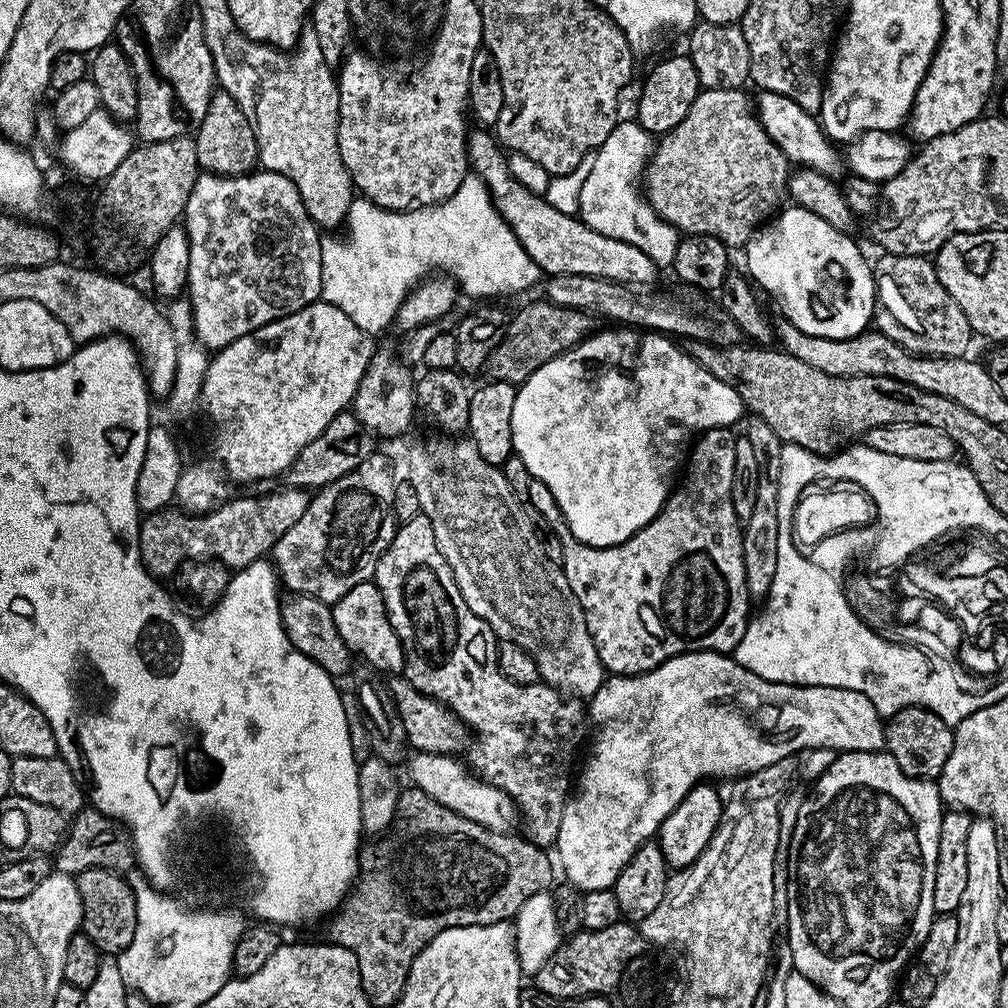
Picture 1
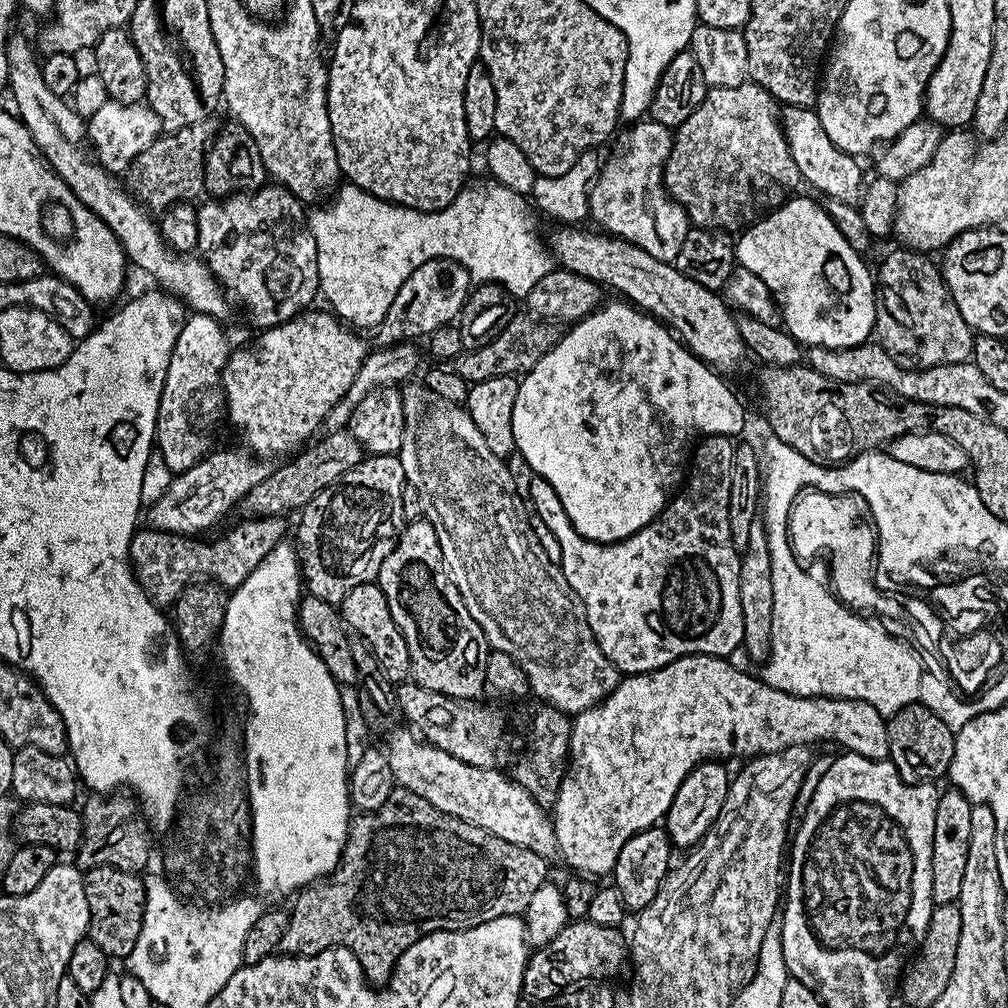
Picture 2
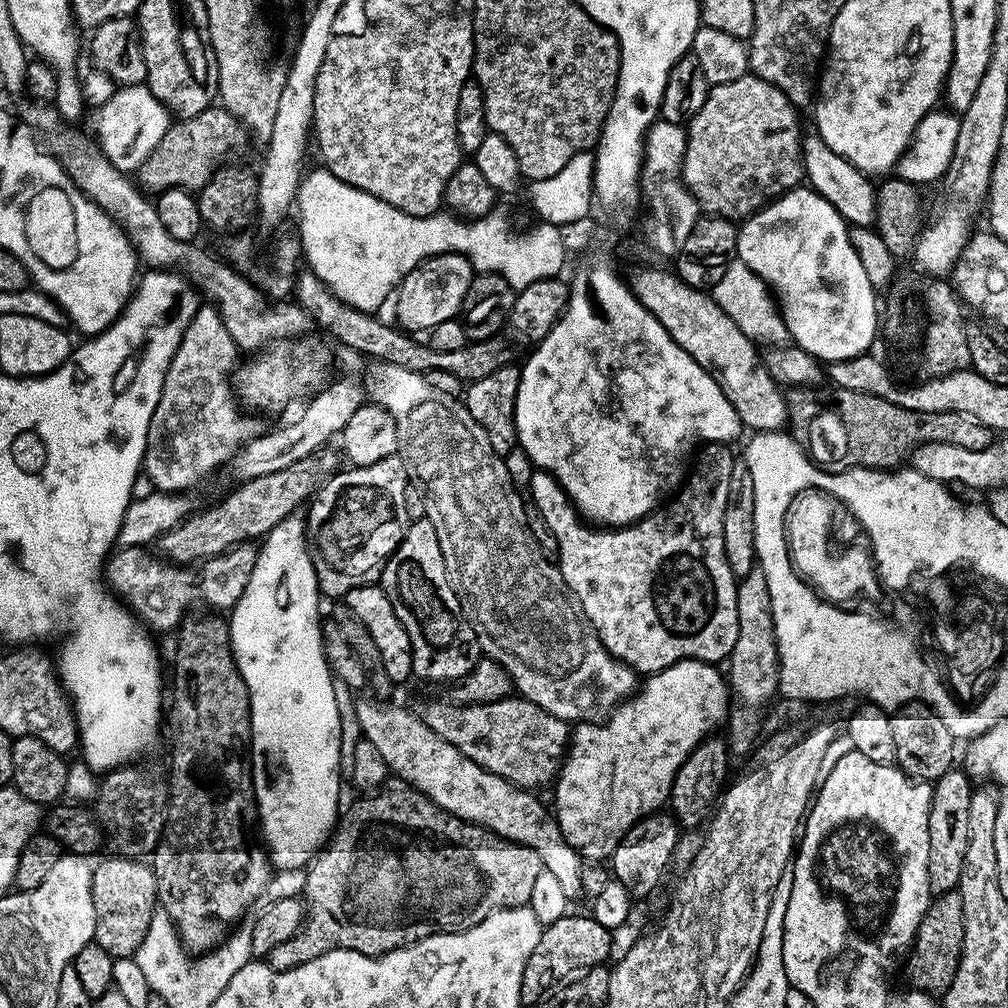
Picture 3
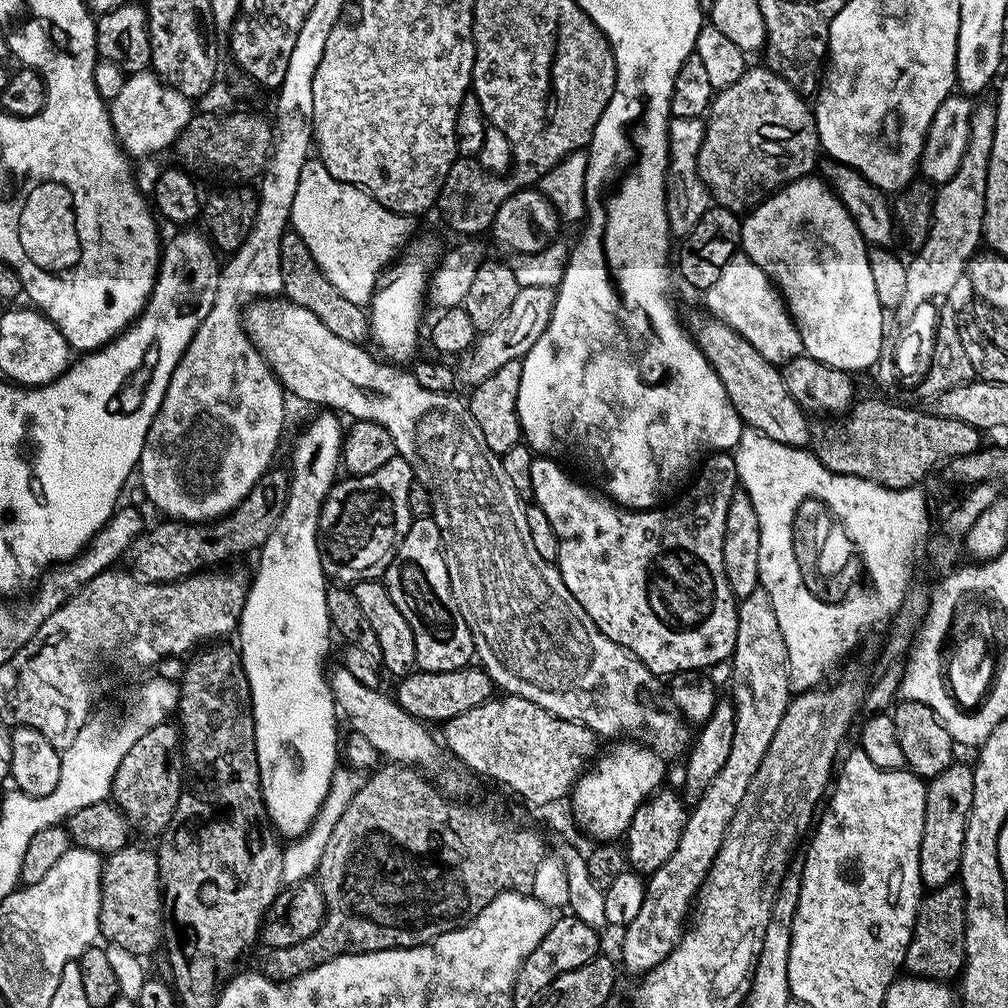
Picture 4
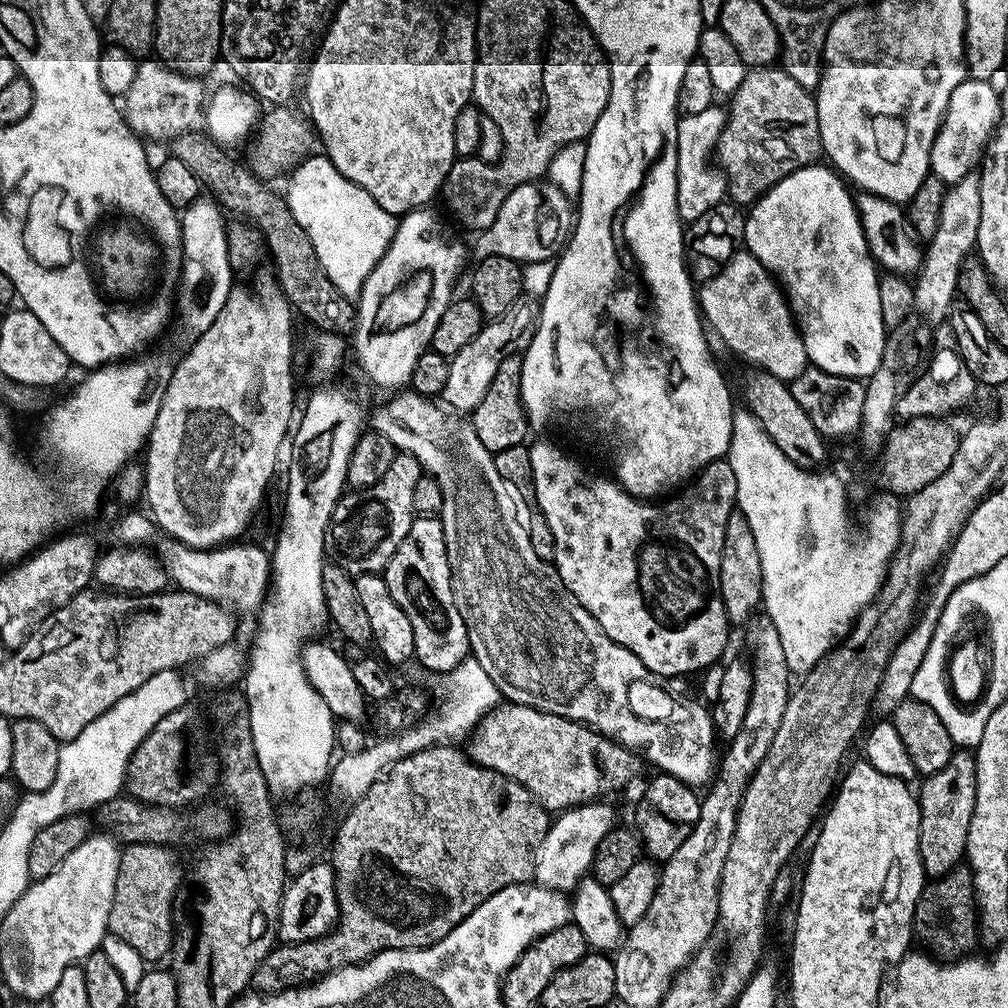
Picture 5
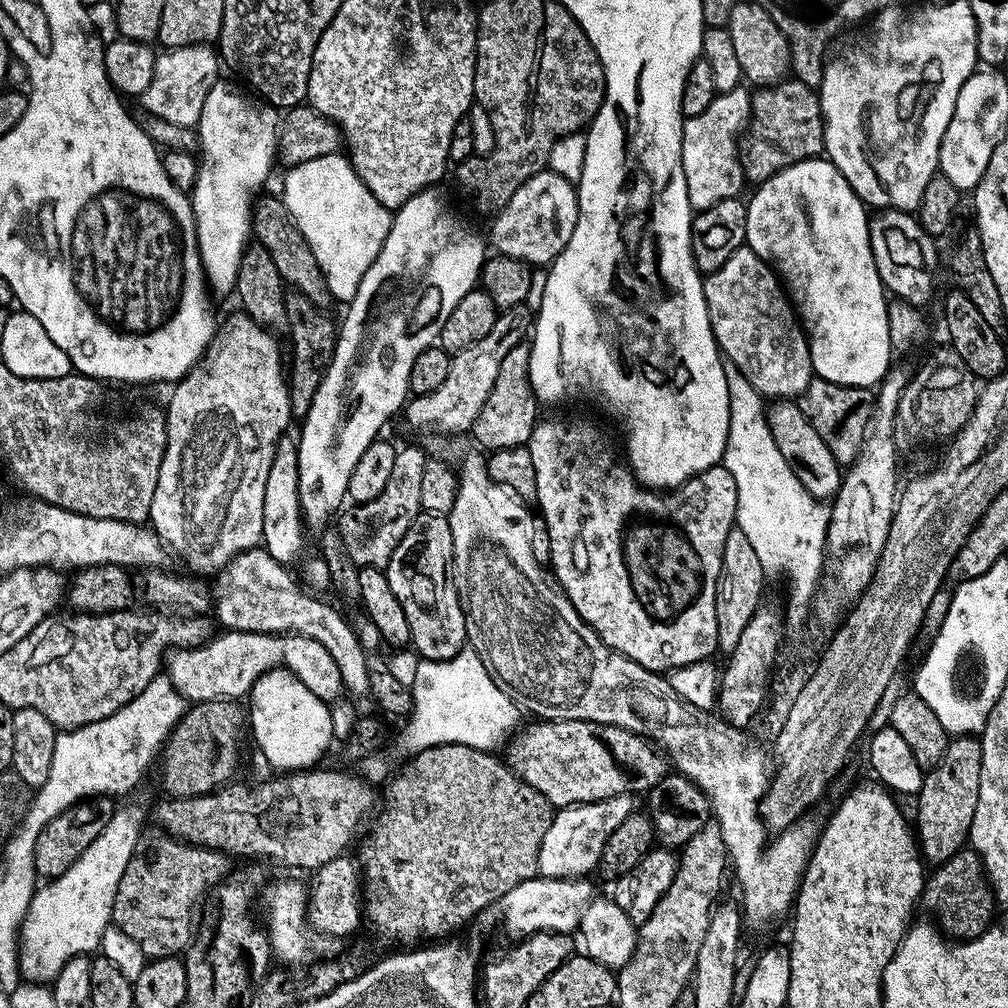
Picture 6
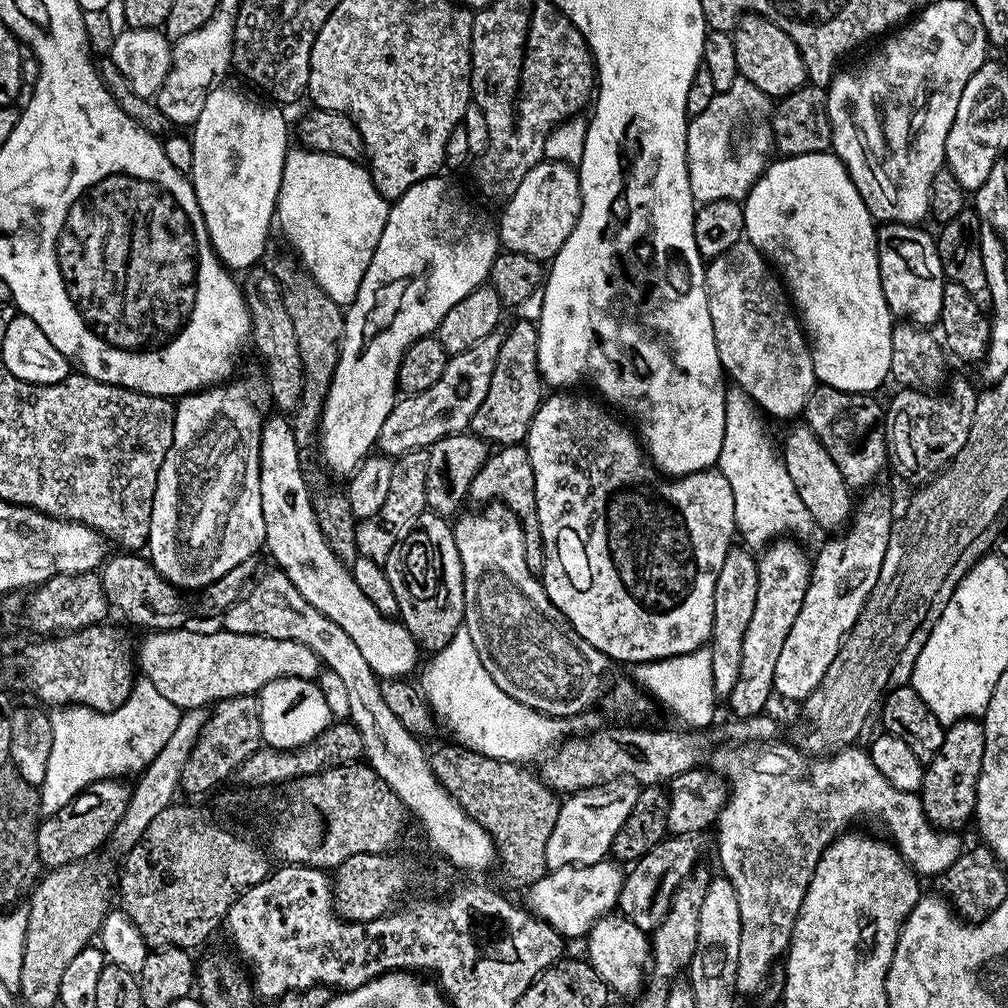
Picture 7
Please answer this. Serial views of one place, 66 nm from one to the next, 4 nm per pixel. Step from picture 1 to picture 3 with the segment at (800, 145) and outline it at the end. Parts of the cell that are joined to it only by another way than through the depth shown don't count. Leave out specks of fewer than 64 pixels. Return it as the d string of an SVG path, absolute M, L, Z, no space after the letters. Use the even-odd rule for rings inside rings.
M818 134L805 135L804 145L804 175L813 192L818 193L838 214L844 223L852 228L871 228L876 222L876 197L878 188L870 179L868 173L858 170L842 154L834 154L830 146Z

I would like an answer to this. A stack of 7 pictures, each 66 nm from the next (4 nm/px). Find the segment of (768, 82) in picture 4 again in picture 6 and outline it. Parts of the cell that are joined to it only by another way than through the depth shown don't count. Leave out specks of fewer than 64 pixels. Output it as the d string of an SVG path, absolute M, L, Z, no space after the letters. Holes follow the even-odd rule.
M784 78L753 91L751 98L752 118L742 140L744 179L749 185L759 186L792 164L825 155L824 115L817 89L795 78Z

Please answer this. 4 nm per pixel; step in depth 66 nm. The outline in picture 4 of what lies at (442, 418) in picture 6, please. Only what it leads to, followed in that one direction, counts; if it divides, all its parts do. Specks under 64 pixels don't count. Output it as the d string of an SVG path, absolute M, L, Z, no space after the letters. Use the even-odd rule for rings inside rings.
M521 287L506 317L502 318L490 331L481 333L467 354L459 361L461 364L456 370L457 381L461 385L475 386L481 384L490 374L494 374L494 371L504 366L506 362L523 359L549 325L555 301L556 288Z

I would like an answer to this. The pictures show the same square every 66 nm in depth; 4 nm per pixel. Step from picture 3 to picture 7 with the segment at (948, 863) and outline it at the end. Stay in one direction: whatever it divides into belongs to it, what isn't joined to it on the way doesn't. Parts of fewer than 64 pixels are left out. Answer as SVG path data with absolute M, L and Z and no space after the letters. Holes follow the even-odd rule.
M969 718L947 725L942 746L932 760L927 761L919 790L922 810L928 821L941 830L960 830L973 819L976 811L976 787L982 770L982 754L986 750L984 725L979 719Z

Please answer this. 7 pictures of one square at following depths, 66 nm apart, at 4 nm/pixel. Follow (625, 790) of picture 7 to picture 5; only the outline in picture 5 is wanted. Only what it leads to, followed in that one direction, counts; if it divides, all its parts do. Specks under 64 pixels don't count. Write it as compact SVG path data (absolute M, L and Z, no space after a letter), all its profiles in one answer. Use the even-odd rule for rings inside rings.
M600 803L578 804L575 808L561 811L549 823L546 838L542 838L536 848L534 880L539 887L571 894L576 890L576 883L589 875L598 842L602 842L602 838L606 838L606 834L614 827L611 806Z

